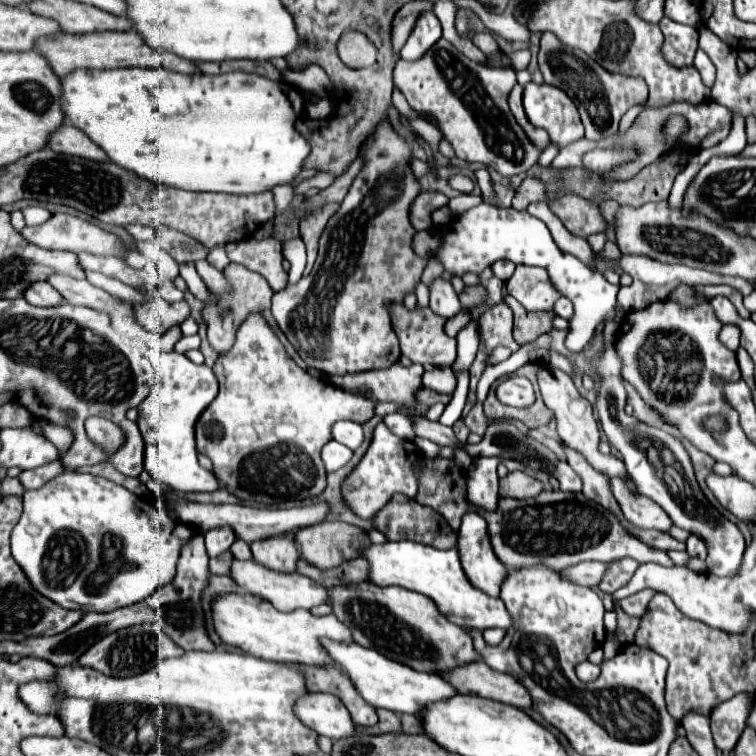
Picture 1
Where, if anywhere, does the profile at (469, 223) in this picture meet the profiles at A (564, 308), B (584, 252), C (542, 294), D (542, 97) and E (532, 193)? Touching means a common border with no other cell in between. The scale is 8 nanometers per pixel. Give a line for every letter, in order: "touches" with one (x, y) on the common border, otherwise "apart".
A: touches (571, 303)
B: touches (553, 239)
C: touches (547, 273)
D: apart
E: touches (517, 209)

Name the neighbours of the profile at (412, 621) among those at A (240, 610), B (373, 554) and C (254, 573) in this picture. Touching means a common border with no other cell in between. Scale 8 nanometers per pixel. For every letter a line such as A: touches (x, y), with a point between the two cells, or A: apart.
A: touches (345, 625)
B: touches (424, 596)
C: touches (329, 596)

